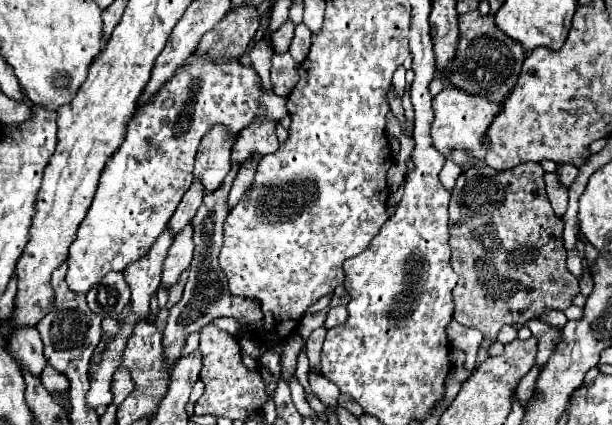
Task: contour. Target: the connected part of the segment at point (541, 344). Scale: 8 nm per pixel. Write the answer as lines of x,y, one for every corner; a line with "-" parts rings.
531,319
523,324
517,323
519,328
527,326
532,330
534,336
538,336
538,356
536,356
536,364
540,368
544,368
544,364
548,362
548,358
552,356
558,340
560,340
560,330
550,328
548,324
544,324
540,319

